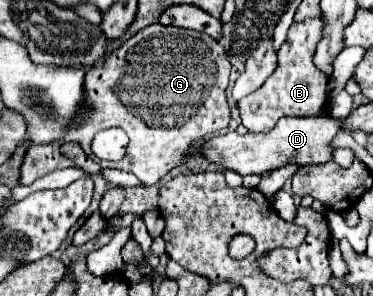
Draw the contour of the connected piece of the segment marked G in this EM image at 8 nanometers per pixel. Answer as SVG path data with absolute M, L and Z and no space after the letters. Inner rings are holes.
M160 23L140 29L138 33L134 33L134 37L130 37L114 53L110 53L110 57L106 57L100 67L96 65L86 73L84 91L86 91L86 101L90 103L90 115L86 117L86 121L80 127L72 129L62 141L54 141L50 145L28 145L28 153L22 163L20 183L30 185L54 169L70 167L72 165L70 159L64 157L60 151L60 147L68 141L80 143L84 153L92 157L90 143L94 135L110 127L120 127L128 133L130 143L128 143L126 157L116 163L108 163L100 159L96 161L102 167L114 167L114 169L134 173L144 185L158 183L174 167L180 167L186 161L194 141L206 141L208 139L206 135L212 135L228 127L230 123L230 105L226 99L228 77L230 77L230 61L228 61L226 49L218 41L214 41L210 35L196 33L182 27L166 27Z

